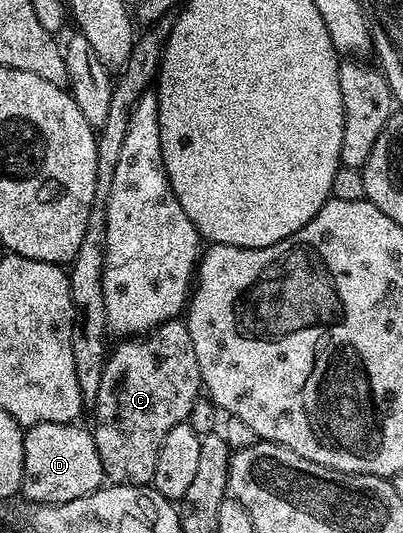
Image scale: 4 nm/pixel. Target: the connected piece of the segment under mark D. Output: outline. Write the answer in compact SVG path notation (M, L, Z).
M40 422L25 429L21 495L27 496L31 505L72 502L103 487L102 463L94 433L89 427L81 428L80 425L78 422Z

